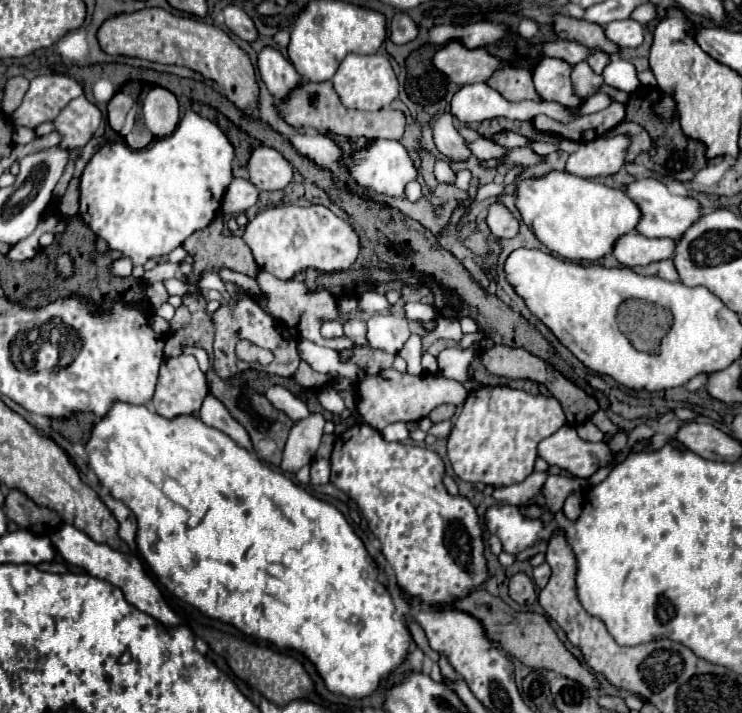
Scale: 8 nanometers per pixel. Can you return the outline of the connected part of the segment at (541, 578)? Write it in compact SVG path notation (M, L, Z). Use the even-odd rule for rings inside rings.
M543 562L537 568L533 568L533 580L535 580L535 584L539 588L543 588L547 584L547 580L549 580L549 574L551 574L551 570L549 570L549 564L547 562Z

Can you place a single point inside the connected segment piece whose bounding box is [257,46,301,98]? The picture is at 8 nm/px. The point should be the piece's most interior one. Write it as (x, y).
(276, 71)

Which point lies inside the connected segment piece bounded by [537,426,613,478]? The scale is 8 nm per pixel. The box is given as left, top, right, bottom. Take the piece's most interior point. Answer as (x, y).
(565, 449)

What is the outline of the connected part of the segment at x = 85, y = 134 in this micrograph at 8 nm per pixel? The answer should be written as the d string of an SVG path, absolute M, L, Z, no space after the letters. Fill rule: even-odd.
M85 96L69 102L61 114L53 120L55 130L61 134L61 144L65 148L83 148L99 128L103 114Z

